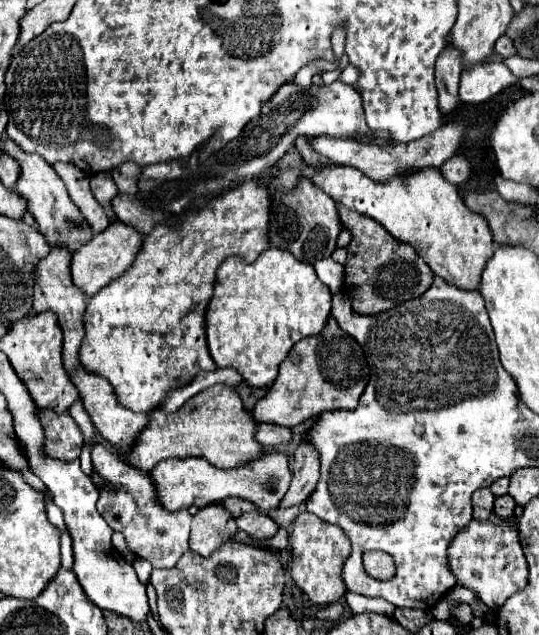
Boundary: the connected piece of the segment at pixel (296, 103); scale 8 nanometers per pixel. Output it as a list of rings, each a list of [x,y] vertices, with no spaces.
[[[287,82],[271,96],[269,102],[261,106],[257,126],[255,120],[249,122],[235,140],[227,142],[225,148],[211,154],[207,160],[201,160],[199,152],[193,152],[185,166],[181,166],[179,160],[145,166],[139,178],[139,200],[145,208],[179,216],[195,198],[207,196],[211,192],[221,194],[229,188],[235,188],[239,178],[249,180],[275,166],[299,136],[355,138],[357,134],[371,136],[371,130],[365,124],[361,90],[341,82],[333,82],[329,86],[311,84],[309,88]]]

